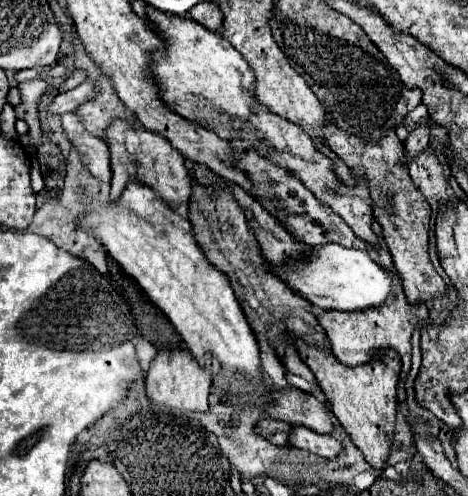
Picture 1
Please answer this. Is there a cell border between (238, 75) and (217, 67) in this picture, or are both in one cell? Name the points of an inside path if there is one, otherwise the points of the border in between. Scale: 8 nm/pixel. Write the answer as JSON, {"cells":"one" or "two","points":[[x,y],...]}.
{"cells":"one","points":[[228,73]]}

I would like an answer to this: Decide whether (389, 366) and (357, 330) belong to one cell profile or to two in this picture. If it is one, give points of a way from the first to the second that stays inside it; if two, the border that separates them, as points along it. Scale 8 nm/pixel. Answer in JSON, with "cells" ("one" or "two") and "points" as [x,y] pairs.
{"cells":"two","points":[[353,367],[369,364],[371,361],[381,358],[385,351],[394,351],[395,355],[399,356],[399,361],[401,362],[398,388]]}

